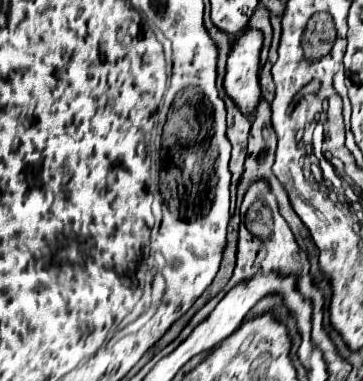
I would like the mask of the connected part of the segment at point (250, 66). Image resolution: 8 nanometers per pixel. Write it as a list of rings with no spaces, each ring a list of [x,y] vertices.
[[[248,30],[238,36],[228,56],[224,88],[246,116],[252,116],[256,112],[260,98],[260,84],[258,84],[260,48],[262,48],[262,34],[258,30]]]

